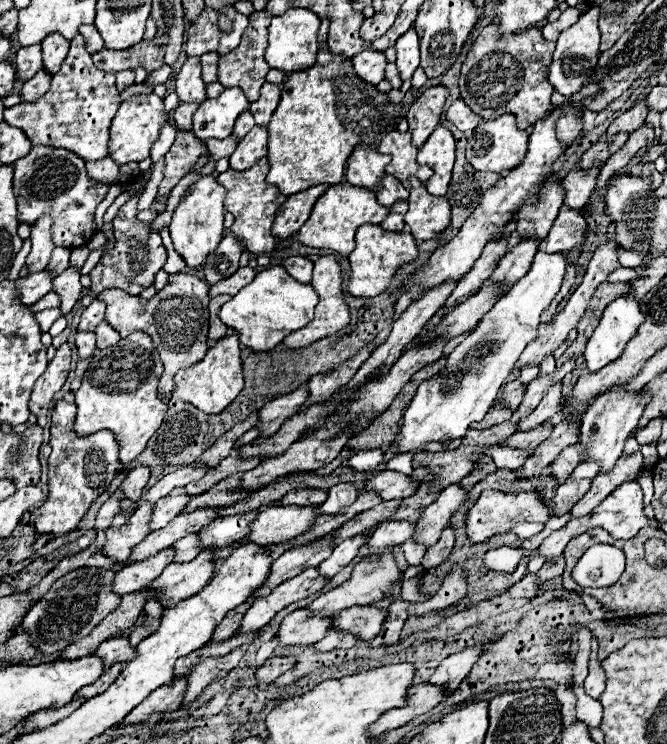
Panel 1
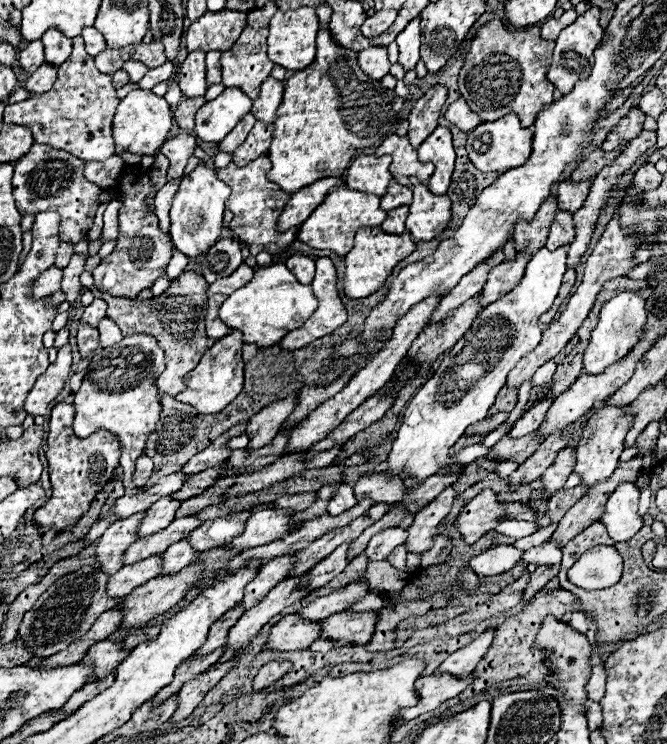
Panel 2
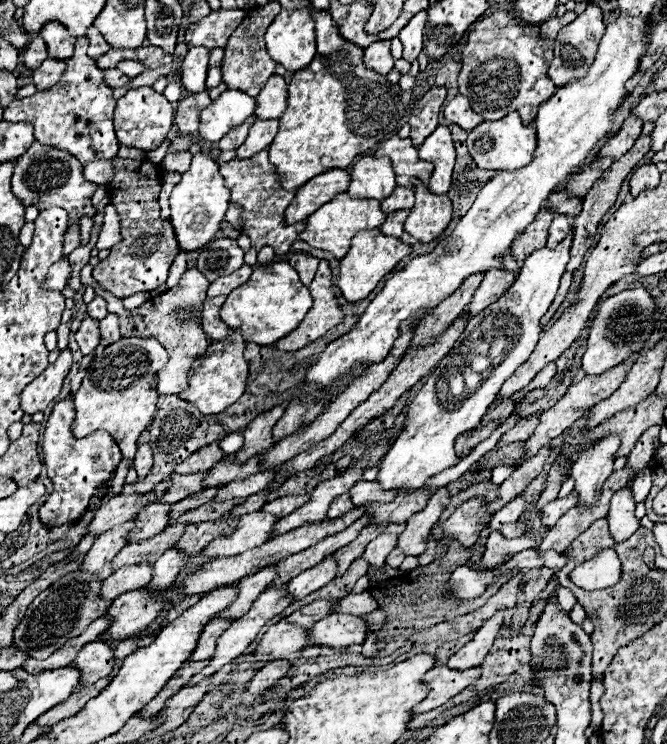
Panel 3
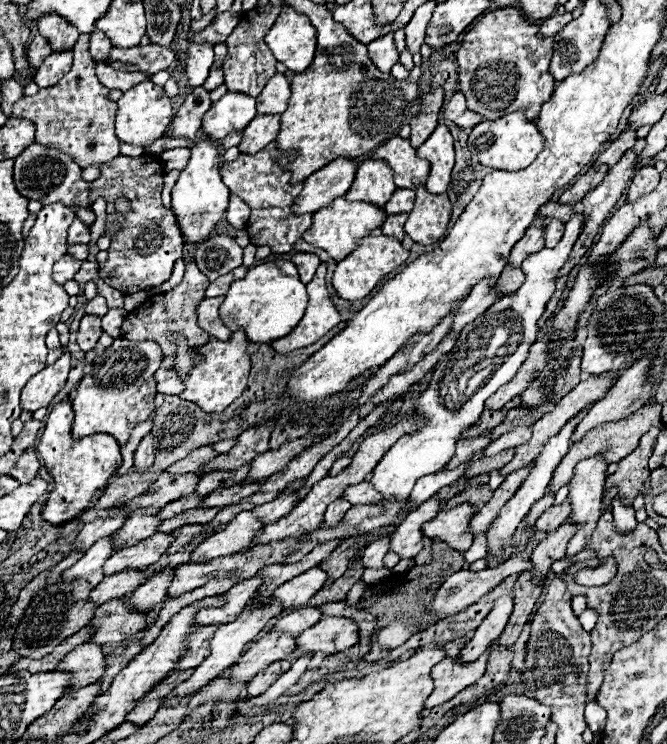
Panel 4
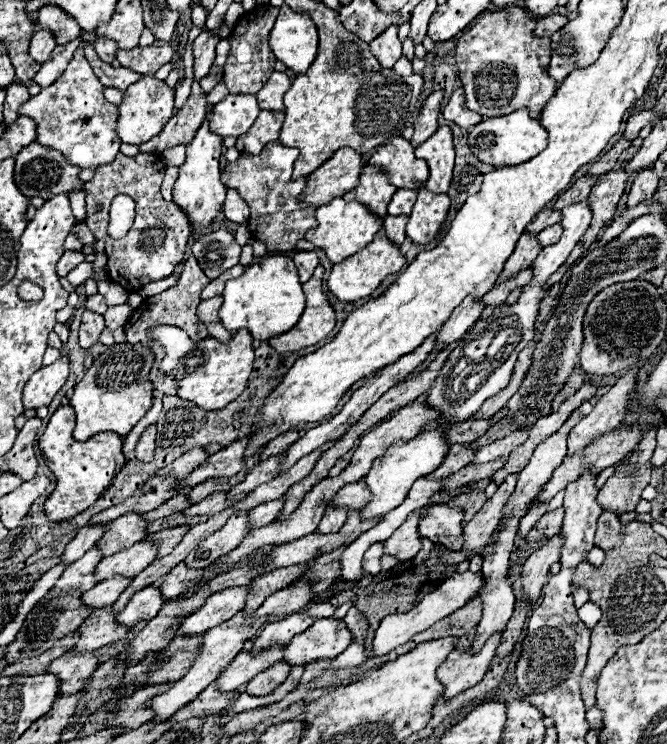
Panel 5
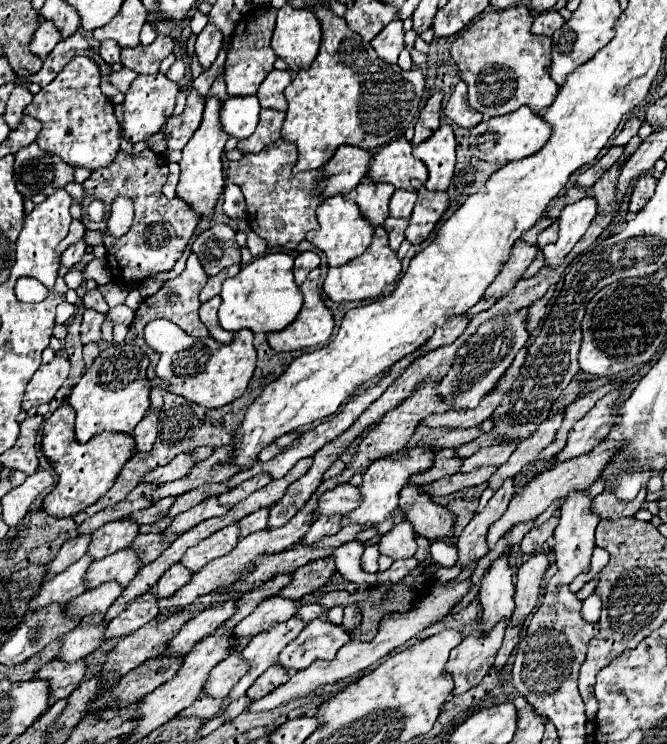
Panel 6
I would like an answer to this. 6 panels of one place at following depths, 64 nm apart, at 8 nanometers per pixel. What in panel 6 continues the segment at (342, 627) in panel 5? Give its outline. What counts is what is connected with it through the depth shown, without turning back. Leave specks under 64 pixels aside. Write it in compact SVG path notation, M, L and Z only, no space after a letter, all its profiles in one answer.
M316 618L304 626L296 640L292 640L278 658L278 664L290 674L306 670L316 658L334 660L338 650L350 642L350 636L342 626L336 626L324 618Z

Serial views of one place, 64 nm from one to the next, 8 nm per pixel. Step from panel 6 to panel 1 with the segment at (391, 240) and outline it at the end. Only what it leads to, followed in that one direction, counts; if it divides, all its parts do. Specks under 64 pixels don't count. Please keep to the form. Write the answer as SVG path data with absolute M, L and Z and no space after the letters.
M394 204L394 208L390 208L390 214L386 216L386 220L382 220L382 228L384 230L392 230L392 232L402 232L404 228L404 214L408 212L408 204Z

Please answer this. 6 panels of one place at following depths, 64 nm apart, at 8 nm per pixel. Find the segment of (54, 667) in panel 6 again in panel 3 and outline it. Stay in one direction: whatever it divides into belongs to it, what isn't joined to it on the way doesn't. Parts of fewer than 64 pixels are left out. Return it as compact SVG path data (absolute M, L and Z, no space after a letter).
M104 642L84 644L84 648L70 662L70 668L80 670L80 682L78 684L82 684L82 686L94 684L94 682L98 682L100 678L104 678L112 672L114 648L106 646Z

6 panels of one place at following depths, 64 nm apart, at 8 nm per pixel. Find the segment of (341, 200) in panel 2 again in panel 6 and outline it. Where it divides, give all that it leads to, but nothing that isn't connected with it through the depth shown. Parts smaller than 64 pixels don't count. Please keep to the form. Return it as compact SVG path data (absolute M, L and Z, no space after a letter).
M342 196L326 198L316 208L316 216L318 216L320 228L318 230L310 230L306 234L306 240L312 242L316 248L320 248L326 254L330 268L338 268L338 266L348 264L350 260L360 256L370 246L374 228L370 228L370 224L366 224L366 220L362 220L362 216L358 212L358 206L352 200L344 200Z

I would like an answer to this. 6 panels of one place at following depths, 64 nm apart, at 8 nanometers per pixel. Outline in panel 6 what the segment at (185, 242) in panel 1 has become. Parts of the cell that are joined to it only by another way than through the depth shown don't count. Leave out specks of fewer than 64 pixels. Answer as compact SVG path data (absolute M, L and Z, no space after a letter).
M208 96L206 98L206 108L204 108L204 118L200 128L194 132L194 136L190 138L190 142L186 144L186 148L182 150L182 160L180 160L180 182L176 188L178 198L186 200L196 212L200 212L200 216L206 216L212 212L212 208L216 206L218 198L224 192L224 174L222 174L222 154L224 154L224 144L230 138L220 124L220 108L222 108L222 100Z

